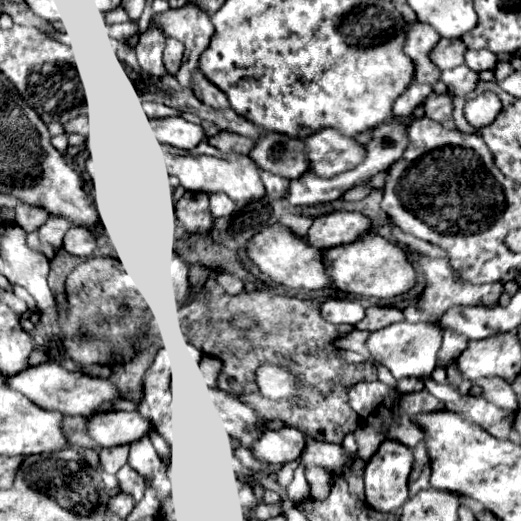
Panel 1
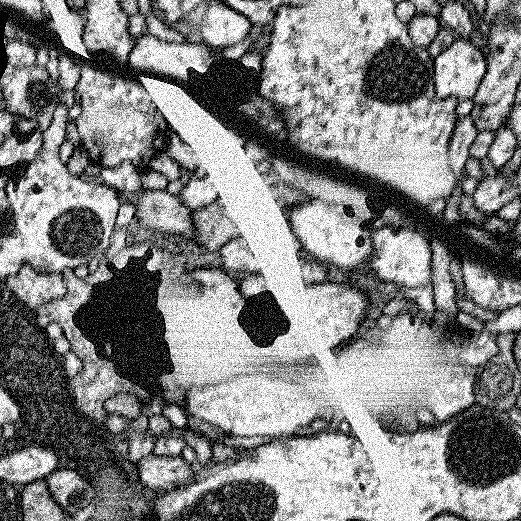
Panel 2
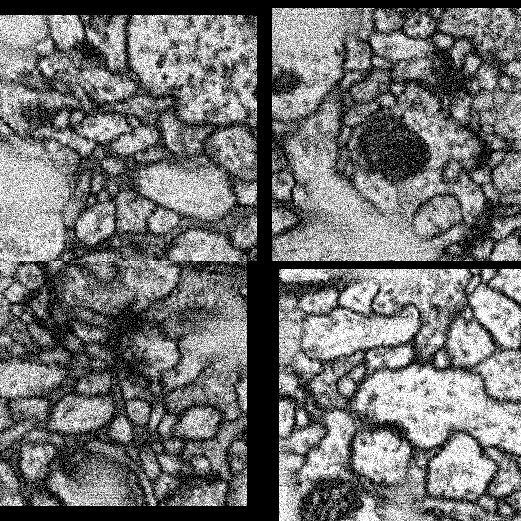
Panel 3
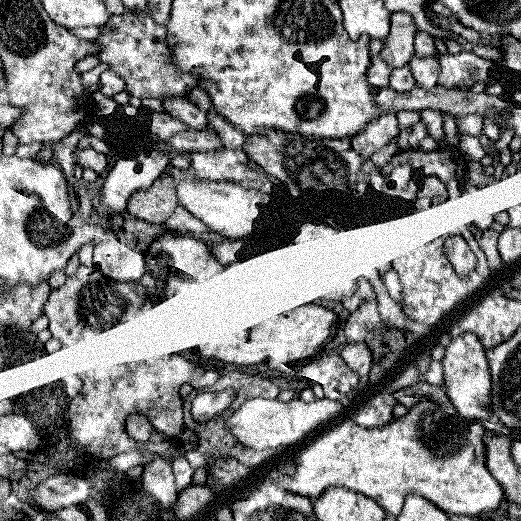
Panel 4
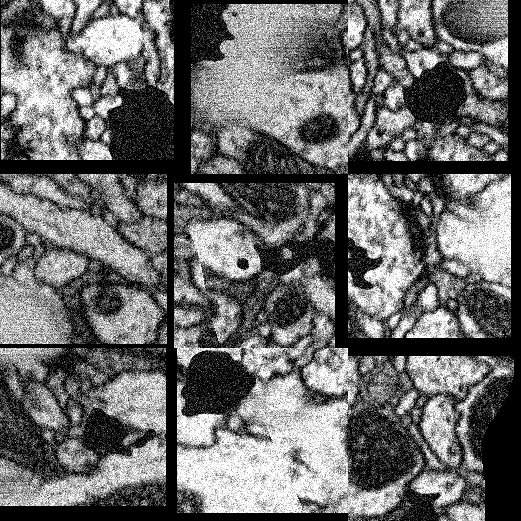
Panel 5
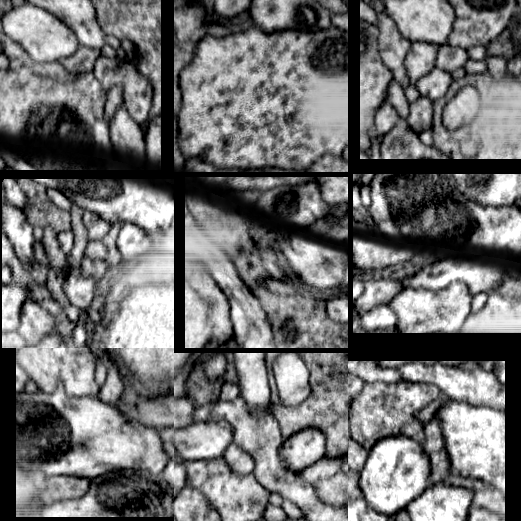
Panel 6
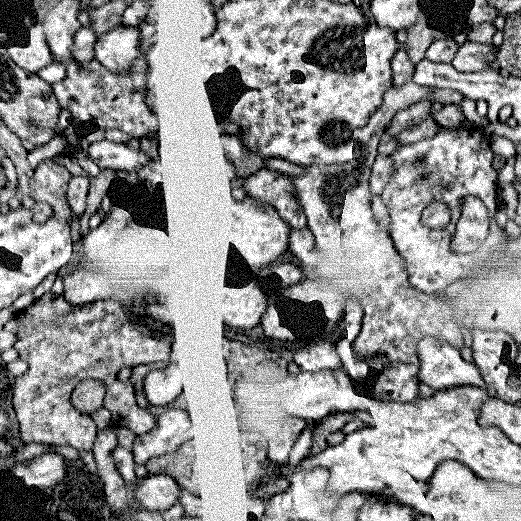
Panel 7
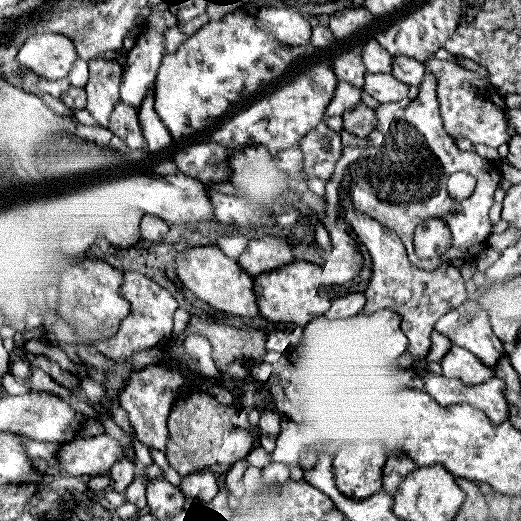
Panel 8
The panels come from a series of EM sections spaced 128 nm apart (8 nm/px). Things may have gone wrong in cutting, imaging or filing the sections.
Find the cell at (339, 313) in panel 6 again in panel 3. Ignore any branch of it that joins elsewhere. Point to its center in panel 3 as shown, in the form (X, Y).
(319, 302)

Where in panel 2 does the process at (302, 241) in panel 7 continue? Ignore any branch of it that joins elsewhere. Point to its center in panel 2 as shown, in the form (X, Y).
(403, 257)

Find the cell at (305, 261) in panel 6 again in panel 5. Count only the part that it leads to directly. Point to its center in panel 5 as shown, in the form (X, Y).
(123, 316)

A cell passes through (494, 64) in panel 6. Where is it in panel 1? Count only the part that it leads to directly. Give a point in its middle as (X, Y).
(514, 85)

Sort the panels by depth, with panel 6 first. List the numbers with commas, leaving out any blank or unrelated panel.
6, 1, 8, 3, 7, 4, 2, 5

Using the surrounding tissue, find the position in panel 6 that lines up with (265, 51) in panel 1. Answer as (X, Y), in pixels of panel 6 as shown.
(244, 98)

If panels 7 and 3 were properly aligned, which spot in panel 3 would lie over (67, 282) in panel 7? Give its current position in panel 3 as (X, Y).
(73, 259)

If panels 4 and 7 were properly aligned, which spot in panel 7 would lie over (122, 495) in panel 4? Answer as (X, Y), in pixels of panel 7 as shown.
(70, 477)

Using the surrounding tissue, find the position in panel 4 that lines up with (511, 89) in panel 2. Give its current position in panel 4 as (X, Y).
(427, 26)

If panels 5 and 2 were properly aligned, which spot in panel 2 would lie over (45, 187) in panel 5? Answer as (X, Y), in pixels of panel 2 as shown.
(130, 169)

